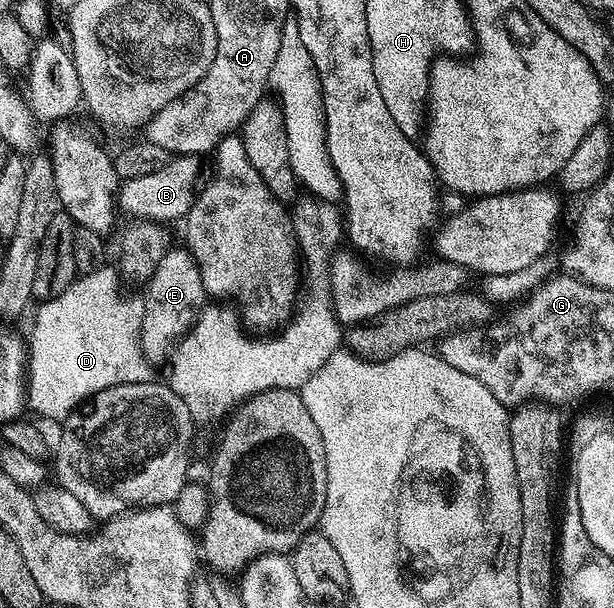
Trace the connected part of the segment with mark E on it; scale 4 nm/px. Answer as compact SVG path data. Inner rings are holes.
M169 247L168 252L158 262L154 274L146 281L144 297L144 329L141 341L149 357L155 358L160 348L171 349L175 338L184 336L185 332L195 323L197 316L206 304L206 293L202 286L200 267L187 247Z

